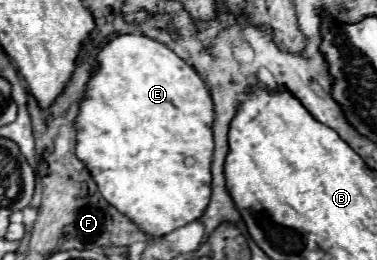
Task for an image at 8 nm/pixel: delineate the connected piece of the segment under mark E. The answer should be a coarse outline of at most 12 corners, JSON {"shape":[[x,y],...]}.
{"shape":[[168,45],[98,53],[76,155],[150,237],[200,219],[214,103]]}

